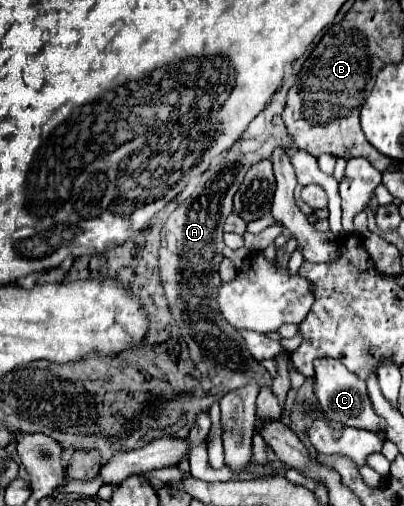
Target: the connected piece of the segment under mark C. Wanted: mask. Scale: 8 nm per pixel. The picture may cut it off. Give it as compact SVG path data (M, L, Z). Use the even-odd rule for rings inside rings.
M325 357L325 359L315 359L315 395L319 399L319 405L323 413L349 427L365 429L371 433L383 433L385 431L385 419L381 415L373 413L373 405L369 403L369 393L365 387L365 381L353 375L345 365L341 365L337 359Z

